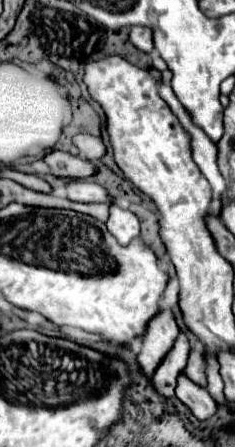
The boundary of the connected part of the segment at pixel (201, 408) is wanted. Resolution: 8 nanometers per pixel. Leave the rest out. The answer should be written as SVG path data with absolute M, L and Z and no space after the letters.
M180 372L178 376L178 384L176 384L176 398L180 402L184 402L192 414L200 420L210 418L216 412L216 402L214 398L208 394L206 388L194 384L184 372Z

